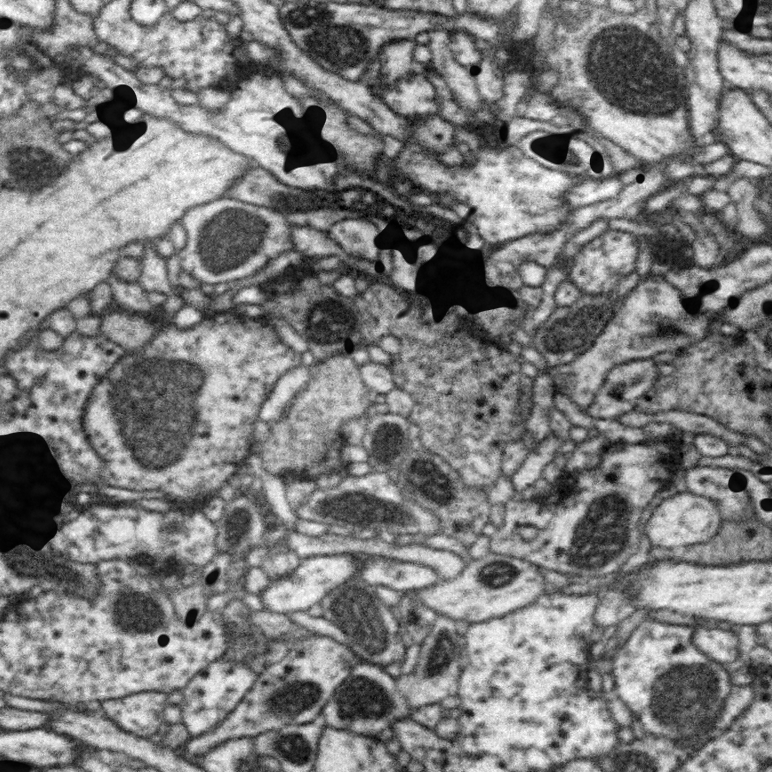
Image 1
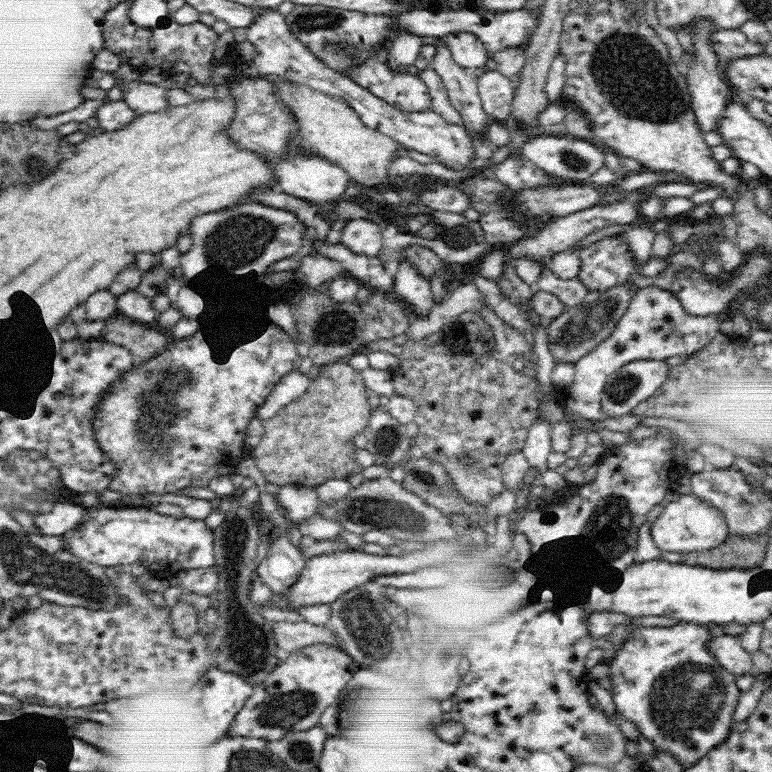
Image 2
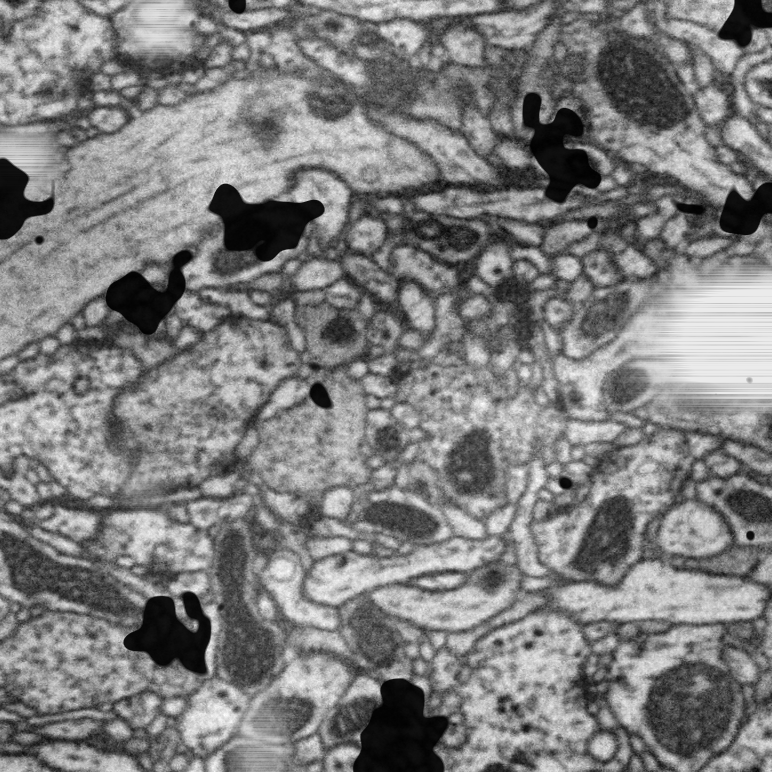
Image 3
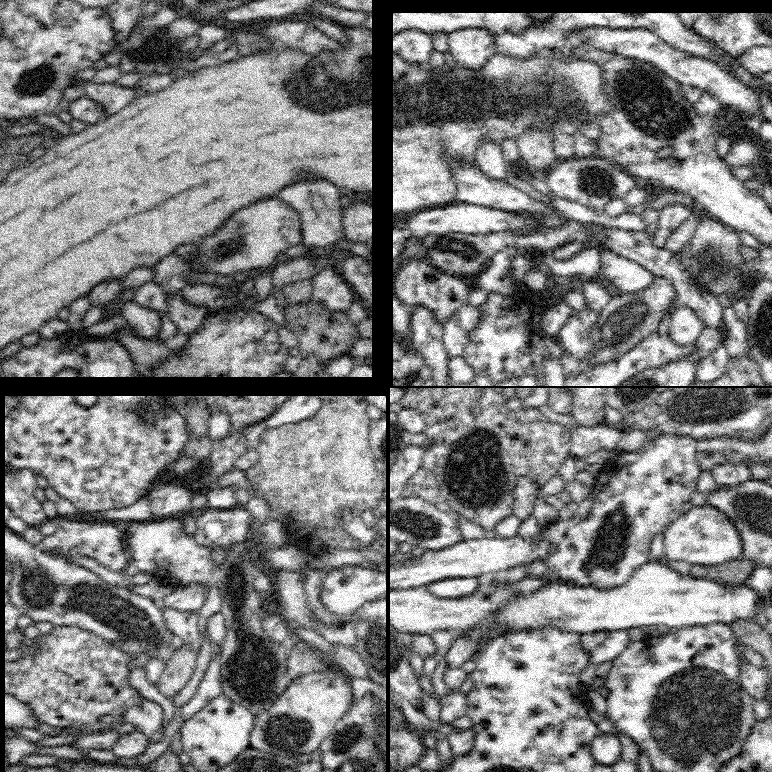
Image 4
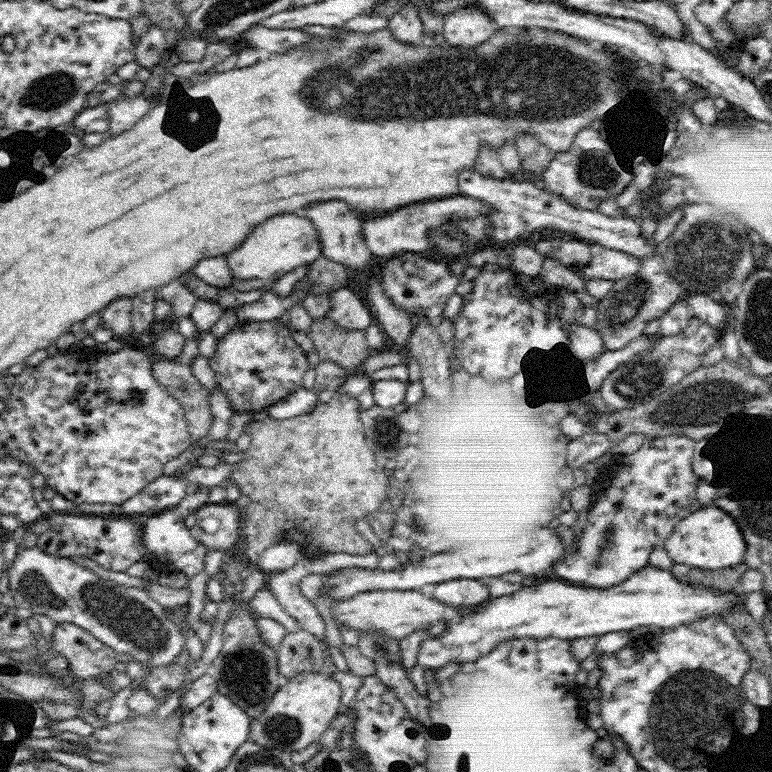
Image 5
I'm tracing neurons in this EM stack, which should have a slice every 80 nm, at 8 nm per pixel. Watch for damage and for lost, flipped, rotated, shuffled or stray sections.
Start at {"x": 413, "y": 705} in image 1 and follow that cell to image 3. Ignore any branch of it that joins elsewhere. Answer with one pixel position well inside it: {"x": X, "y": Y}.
{"x": 445, "y": 668}

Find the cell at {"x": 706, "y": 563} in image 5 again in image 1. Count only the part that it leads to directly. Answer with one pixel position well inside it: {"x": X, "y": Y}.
{"x": 686, "y": 519}

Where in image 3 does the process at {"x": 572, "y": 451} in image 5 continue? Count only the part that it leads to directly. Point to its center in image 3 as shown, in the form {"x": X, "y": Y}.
{"x": 579, "y": 433}

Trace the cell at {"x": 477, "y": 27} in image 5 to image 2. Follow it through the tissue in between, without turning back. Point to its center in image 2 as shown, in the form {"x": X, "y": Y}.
{"x": 468, "y": 52}

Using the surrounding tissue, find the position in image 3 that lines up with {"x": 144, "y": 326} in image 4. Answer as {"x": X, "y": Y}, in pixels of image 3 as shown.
{"x": 158, "y": 336}

